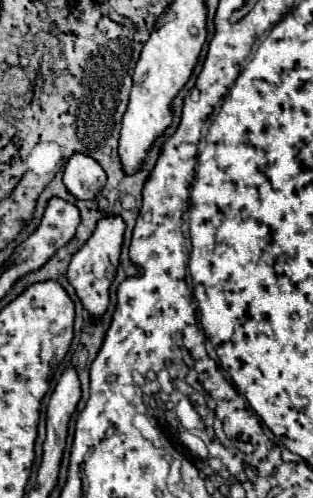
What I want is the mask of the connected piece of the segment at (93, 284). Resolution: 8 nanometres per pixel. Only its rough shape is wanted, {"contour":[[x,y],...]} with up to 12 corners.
{"contour":[[98,221],[68,281],[92,319],[110,305],[124,221]]}

